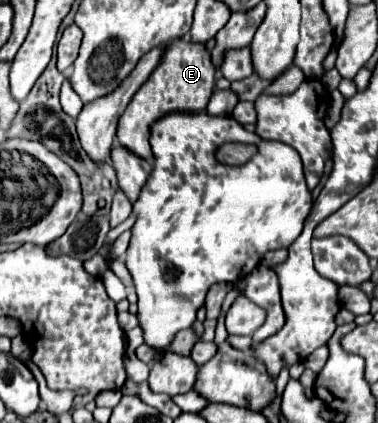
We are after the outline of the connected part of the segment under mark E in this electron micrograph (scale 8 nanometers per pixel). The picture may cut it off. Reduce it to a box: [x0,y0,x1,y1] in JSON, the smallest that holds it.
[116,38,216,160]

